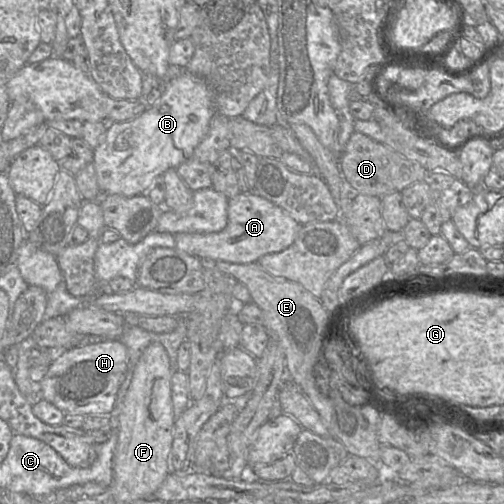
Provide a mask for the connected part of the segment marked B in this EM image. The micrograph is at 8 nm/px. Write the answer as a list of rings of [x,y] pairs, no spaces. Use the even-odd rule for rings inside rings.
[[[187,69],[170,80],[161,97],[152,107],[146,107],[139,116],[126,122],[109,122],[101,143],[94,149],[93,164],[99,189],[103,195],[133,197],[144,195],[153,180],[170,168],[177,168],[186,162],[206,136],[212,116],[216,113],[214,92],[201,77]]]

